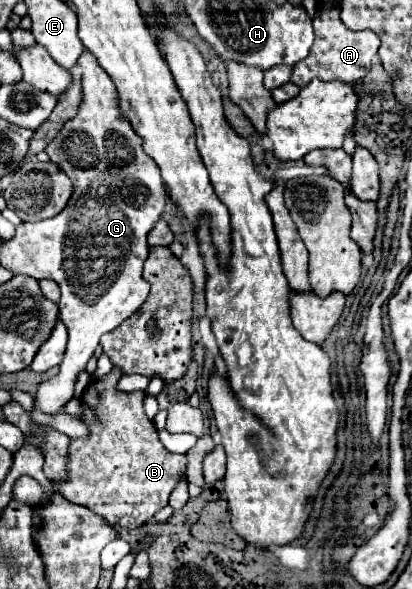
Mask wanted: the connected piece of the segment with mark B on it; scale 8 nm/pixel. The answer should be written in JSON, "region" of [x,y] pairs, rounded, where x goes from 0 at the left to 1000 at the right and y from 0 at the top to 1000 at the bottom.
{"region":[[[272,623],[267,633],[233,643],[223,654],[214,654],[214,660],[199,671],[199,684],[194,684],[199,694],[214,701],[199,701],[194,715],[218,728],[218,739],[199,745],[170,745],[165,769],[160,769],[165,806],[155,817],[121,817],[121,823],[131,834],[150,837],[165,851],[223,864],[228,871],[257,878],[272,891],[325,898],[325,895],[359,888],[369,874],[393,857],[408,854],[413,834],[422,830],[432,810],[451,800],[451,776],[398,762],[398,756],[383,745],[383,732],[374,718],[350,701],[350,691],[345,691],[350,667],[345,664],[320,664],[320,667],[286,664],[286,647],[296,640],[301,633]]]}

